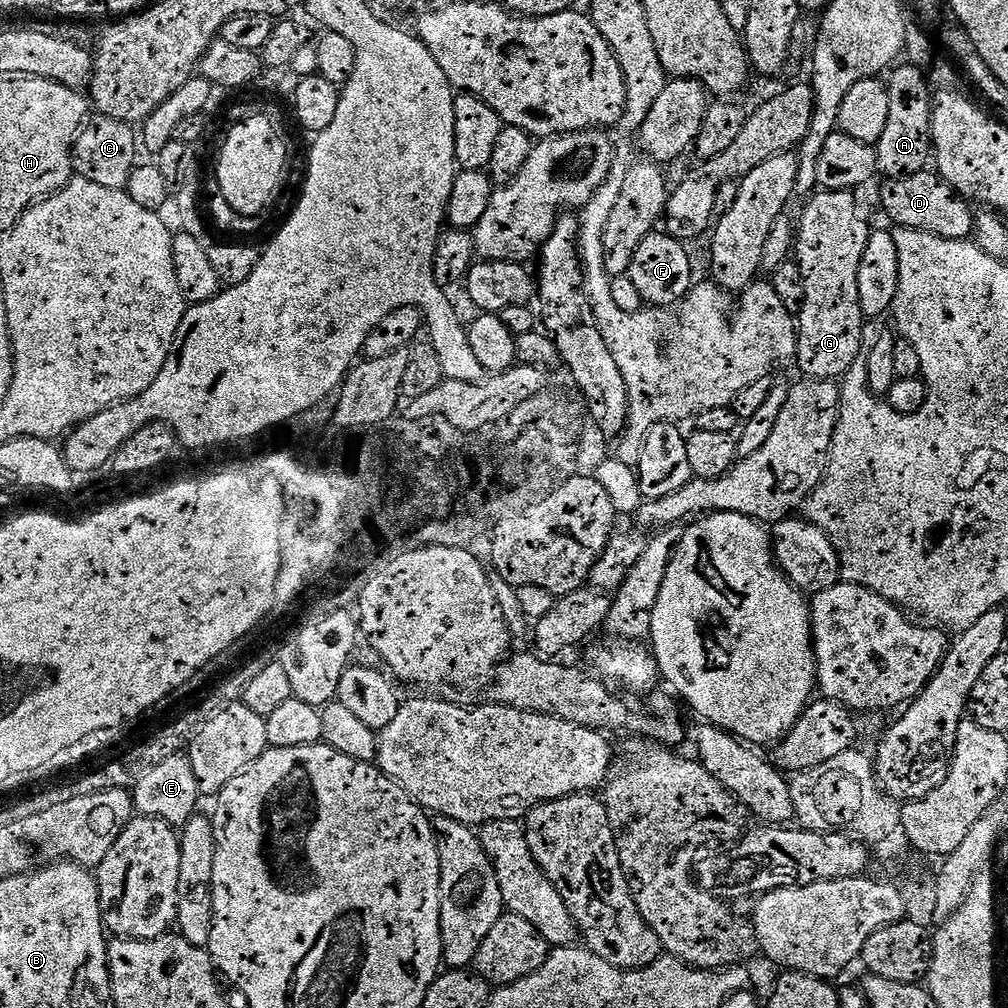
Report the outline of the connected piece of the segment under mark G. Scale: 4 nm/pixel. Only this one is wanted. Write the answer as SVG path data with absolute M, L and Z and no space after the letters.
M817 191L805 206L800 224L798 220L794 252L804 272L805 302L798 311L794 353L803 375L813 380L839 381L850 366L858 363L866 348L866 317L858 302L858 268L870 226L864 221L854 197L852 192Z

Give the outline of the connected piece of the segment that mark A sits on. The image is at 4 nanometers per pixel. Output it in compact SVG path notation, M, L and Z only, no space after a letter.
M904 62L891 69L886 83L890 94L890 118L886 118L886 131L874 146L877 169L881 173L885 172L885 177L888 178L918 174L929 167L934 156L932 146L934 88L930 83L929 73L914 64Z

